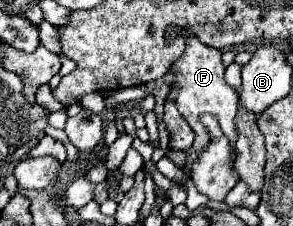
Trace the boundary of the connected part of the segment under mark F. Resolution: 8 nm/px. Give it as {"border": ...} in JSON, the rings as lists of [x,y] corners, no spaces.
{"border":[[[188,31],[188,37],[186,37],[186,49],[184,53],[172,63],[172,73],[174,73],[174,85],[178,87],[178,97],[176,97],[176,105],[178,105],[178,111],[180,115],[190,123],[192,131],[196,133],[196,139],[194,139],[194,151],[202,151],[206,141],[208,141],[208,131],[202,123],[202,115],[204,113],[212,113],[224,135],[230,139],[230,143],[234,145],[236,143],[236,129],[234,129],[234,117],[236,117],[236,111],[238,111],[238,93],[236,89],[232,89],[226,81],[224,81],[224,65],[222,65],[222,59],[220,59],[220,51],[214,49],[214,47],[208,47],[204,43],[200,43],[192,31]]]}

